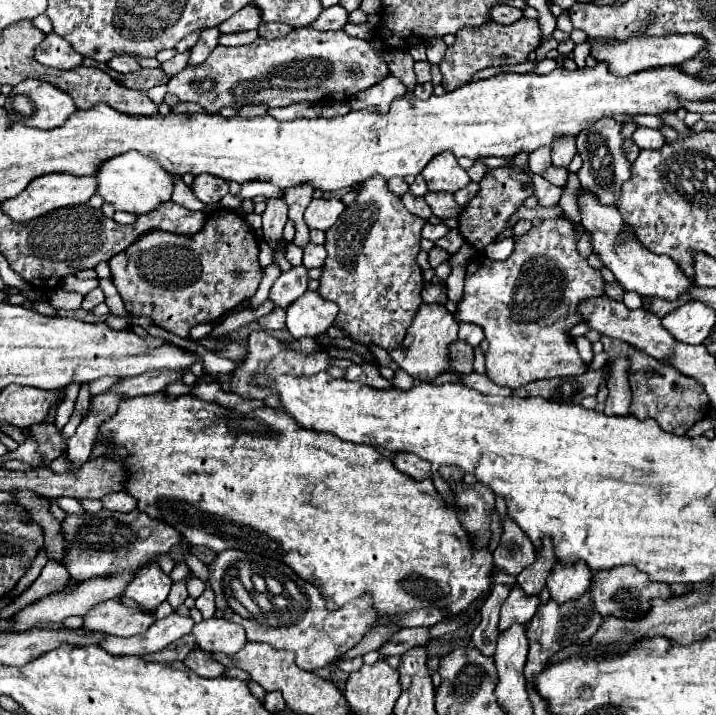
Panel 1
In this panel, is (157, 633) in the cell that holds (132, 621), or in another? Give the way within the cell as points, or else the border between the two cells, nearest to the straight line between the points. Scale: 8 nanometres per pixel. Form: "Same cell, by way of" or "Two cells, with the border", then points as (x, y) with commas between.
Two cells, with the border (104, 636), (112, 635), (119, 637), (128, 637), (143, 634), (157, 619)

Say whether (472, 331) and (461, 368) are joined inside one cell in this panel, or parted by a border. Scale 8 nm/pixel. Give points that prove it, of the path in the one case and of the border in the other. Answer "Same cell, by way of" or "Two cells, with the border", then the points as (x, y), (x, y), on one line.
Two cells, with the border (457, 339), (464, 341), (466, 344), (469, 344), (470, 346), (472, 346), (472, 348), (475, 349)

